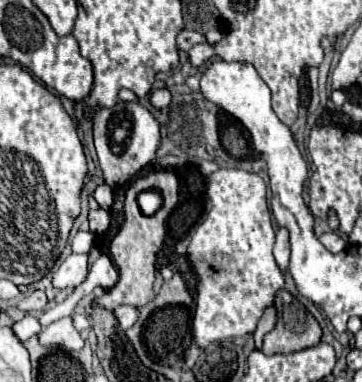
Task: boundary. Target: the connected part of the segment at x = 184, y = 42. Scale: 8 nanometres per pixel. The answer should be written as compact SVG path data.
M182 30L182 32L178 34L178 48L184 50L184 52L188 52L188 50L190 50L194 44L198 44L198 42L206 42L206 36L200 34L200 32Z

